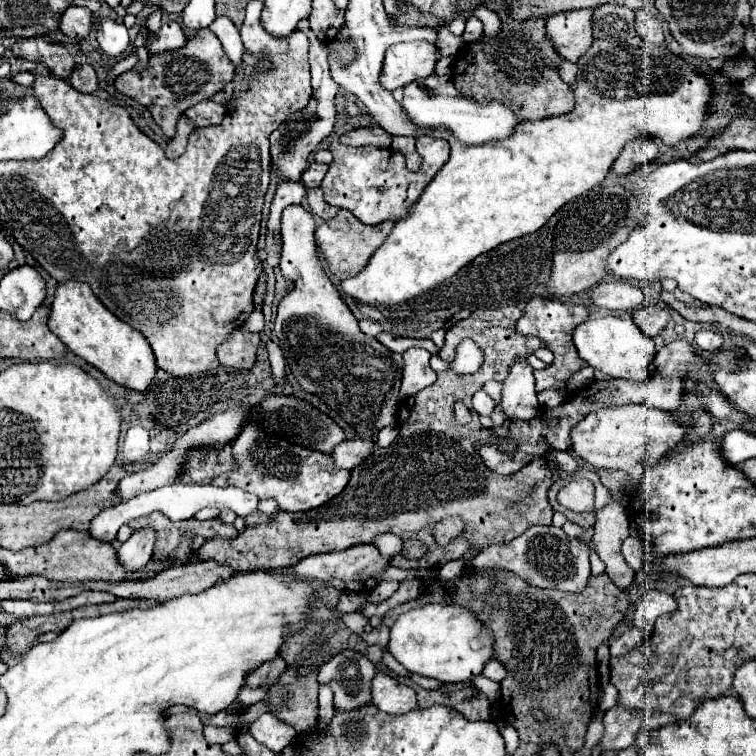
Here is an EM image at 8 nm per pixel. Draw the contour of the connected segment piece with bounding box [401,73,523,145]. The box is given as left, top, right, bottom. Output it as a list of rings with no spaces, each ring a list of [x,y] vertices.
[[[429,75],[417,81],[411,81],[403,87],[403,101],[401,109],[405,117],[417,127],[417,129],[445,129],[459,141],[467,145],[483,145],[489,141],[501,141],[515,133],[515,127],[523,123],[515,111],[511,111],[501,101],[485,101],[479,103],[477,99],[471,99],[469,95],[463,95],[449,75]]]

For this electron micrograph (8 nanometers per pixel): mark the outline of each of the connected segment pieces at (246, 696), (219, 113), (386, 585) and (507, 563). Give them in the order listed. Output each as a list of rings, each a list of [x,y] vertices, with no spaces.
[[[269,681],[269,683],[265,683],[265,685],[257,687],[257,689],[243,687],[243,689],[237,693],[237,703],[239,703],[239,705],[253,705],[253,703],[261,701],[261,699],[265,697],[265,691],[267,691],[267,687],[271,687],[273,683],[275,683],[275,681]]]
[[[201,101],[193,107],[189,107],[185,111],[185,117],[189,117],[197,127],[205,127],[205,125],[215,125],[219,123],[219,119],[225,115],[227,107],[213,103],[213,101]]]
[[[381,581],[371,593],[369,593],[369,597],[373,599],[373,601],[383,601],[383,599],[387,599],[387,597],[391,597],[393,593],[395,593],[395,589],[397,589],[397,581]]]
[[[529,527],[523,535],[515,537],[505,545],[487,547],[477,557],[465,561],[467,569],[483,569],[483,567],[501,567],[513,571],[529,585],[557,589],[565,593],[581,593],[589,581],[589,547],[575,537],[569,537],[559,527]]]

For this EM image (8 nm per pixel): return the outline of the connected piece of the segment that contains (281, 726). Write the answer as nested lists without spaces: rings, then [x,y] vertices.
[[[269,713],[261,715],[259,719],[255,719],[249,725],[249,733],[257,741],[261,741],[265,747],[269,747],[271,751],[277,751],[277,753],[281,753],[293,741],[293,737],[297,735],[293,731],[293,727],[289,727],[287,723],[279,721],[277,717],[273,717]]]

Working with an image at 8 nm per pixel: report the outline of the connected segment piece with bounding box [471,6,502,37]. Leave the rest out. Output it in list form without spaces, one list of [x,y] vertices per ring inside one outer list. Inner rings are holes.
[[[480,6],[474,9],[471,15],[474,15],[481,20],[483,32],[486,37],[495,37],[495,35],[501,31],[502,23],[494,11],[489,10],[484,6]]]

